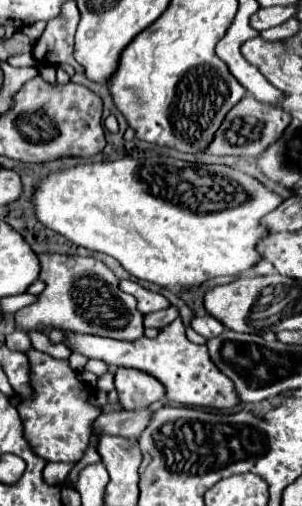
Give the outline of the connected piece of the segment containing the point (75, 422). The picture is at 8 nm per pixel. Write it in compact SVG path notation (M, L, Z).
M30 350L30 378L34 394L30 400L20 402L18 412L24 424L24 438L32 452L44 462L66 462L76 464L90 446L92 422L100 414L98 408L88 404L90 386L76 380L68 360L56 360L44 352Z

